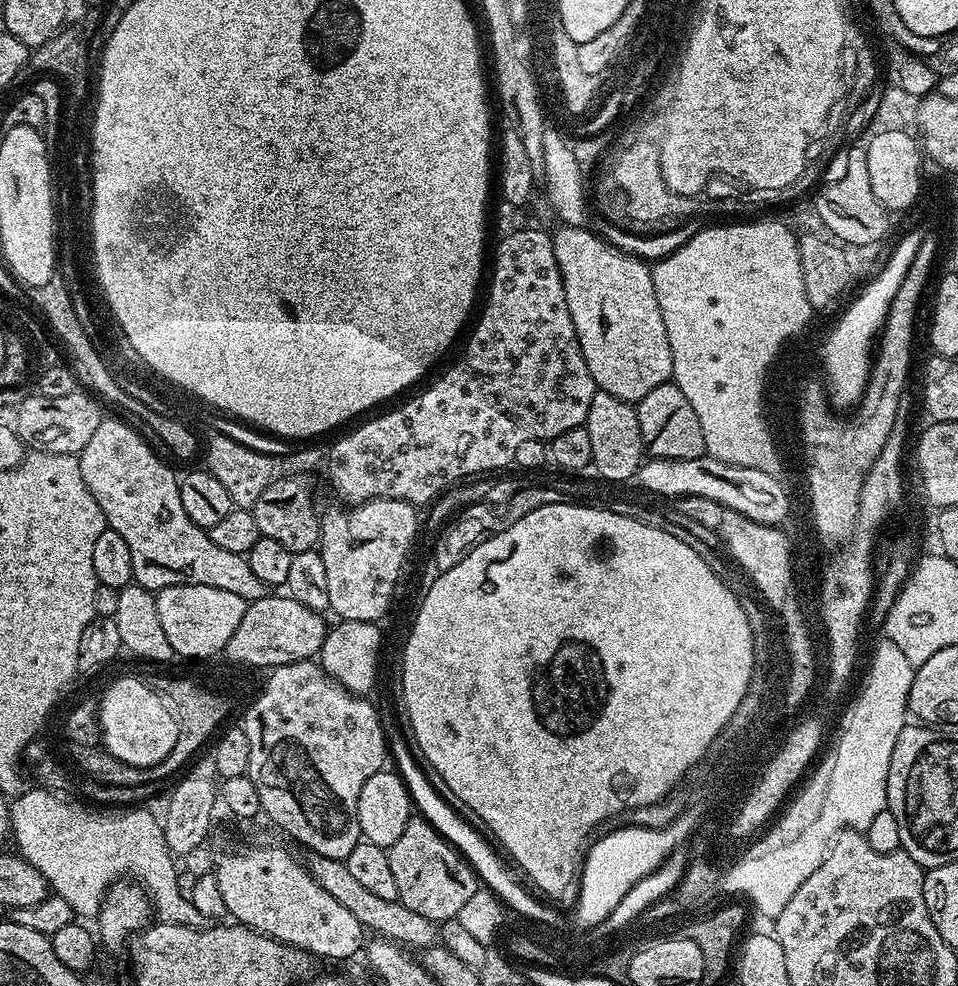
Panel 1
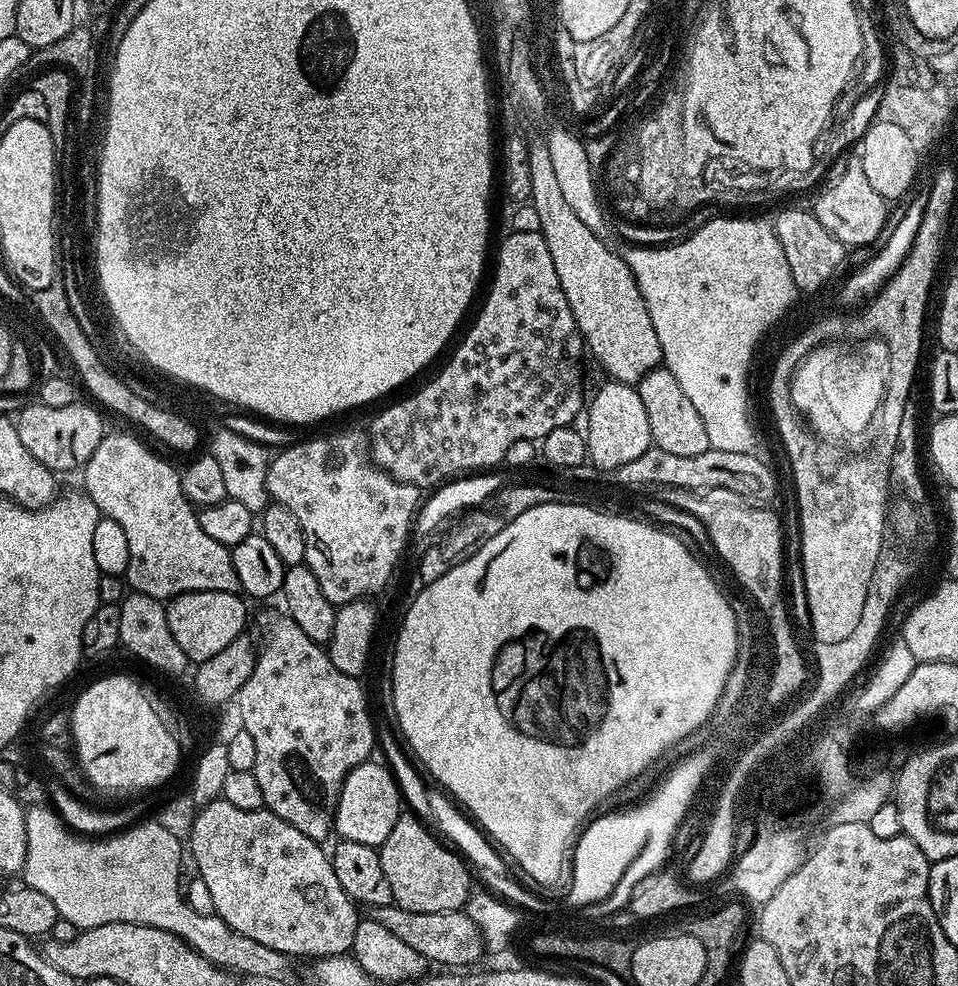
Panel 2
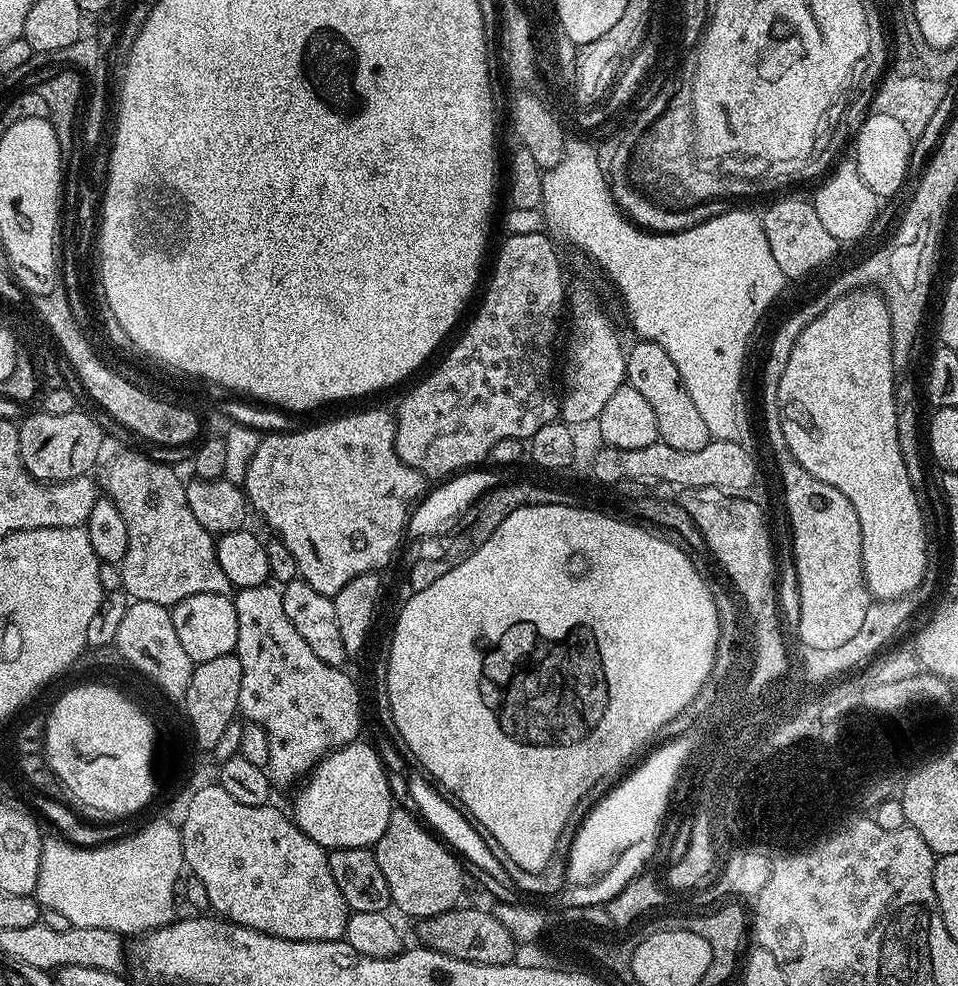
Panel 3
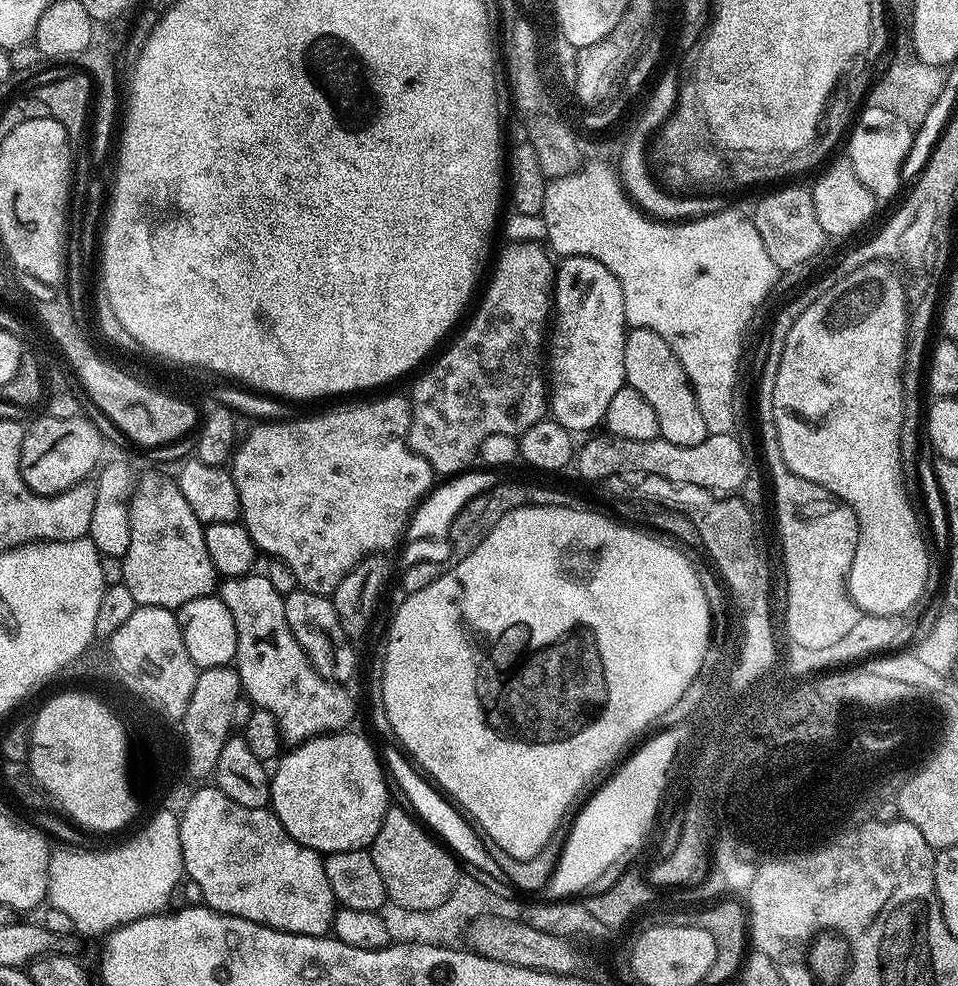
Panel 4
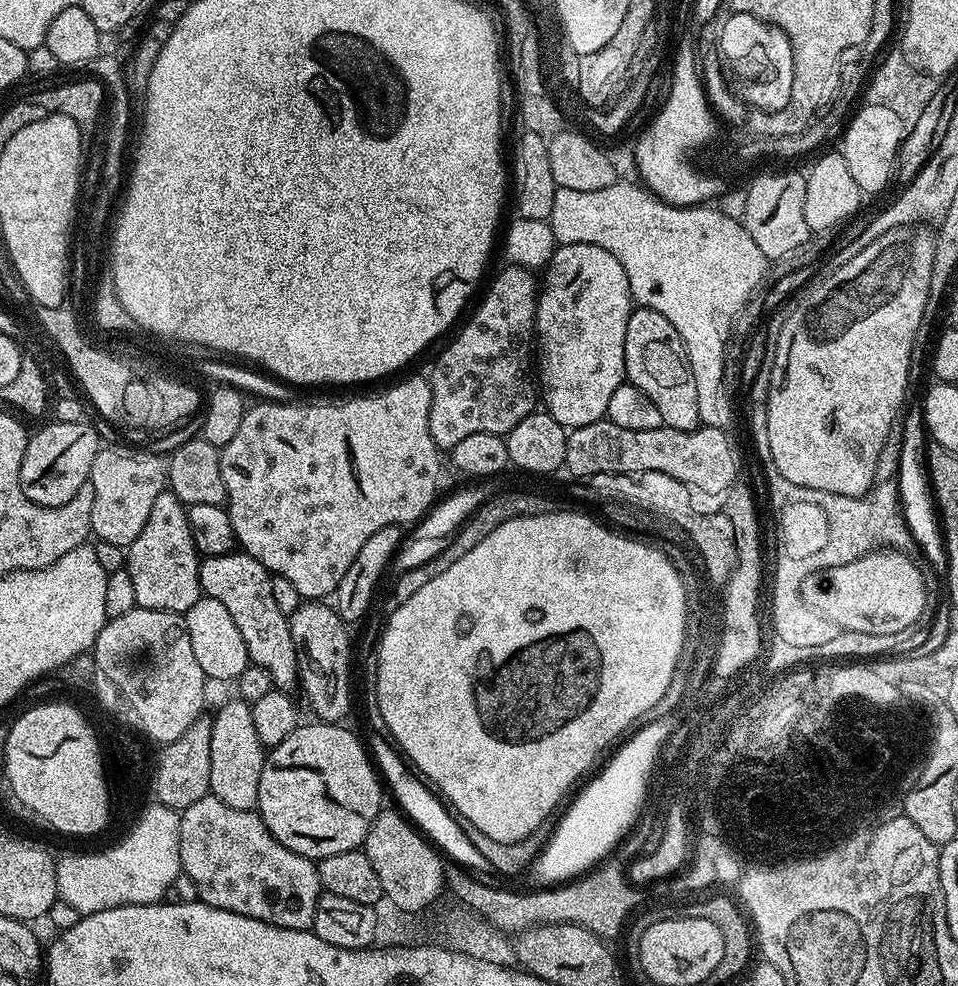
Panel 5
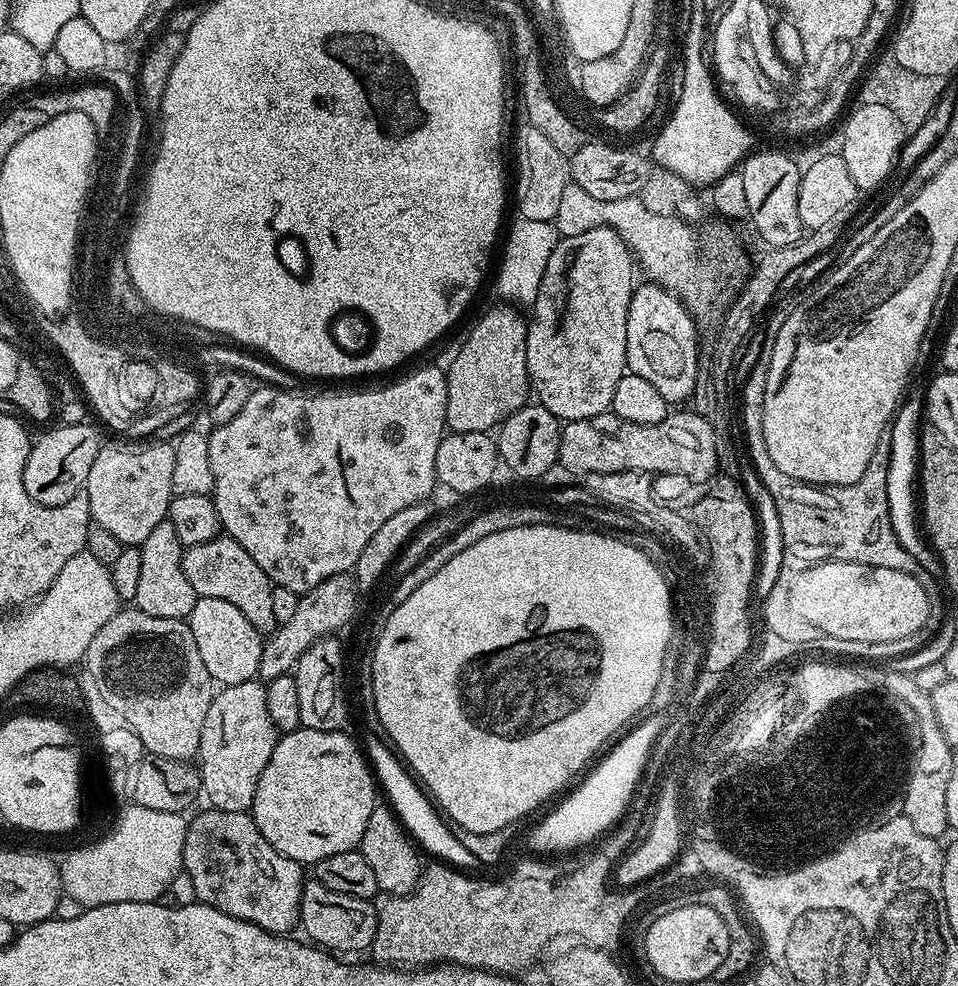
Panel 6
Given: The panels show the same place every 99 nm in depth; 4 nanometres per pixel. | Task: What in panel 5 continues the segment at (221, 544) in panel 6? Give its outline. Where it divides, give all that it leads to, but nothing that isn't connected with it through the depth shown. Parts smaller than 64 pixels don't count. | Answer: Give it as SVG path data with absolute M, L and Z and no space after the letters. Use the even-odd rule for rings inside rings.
M237 550L227 552L221 556L206 556L200 561L200 590L203 595L213 596L226 610L230 610L230 616L238 625L238 630L242 630L242 638L246 642L249 661L258 667L264 667L269 672L273 685L285 690L291 689L298 680L298 667L296 658L295 642L291 638L291 626L289 617L278 610L278 605L274 602L274 590L272 589L272 573L262 566L247 552Z

